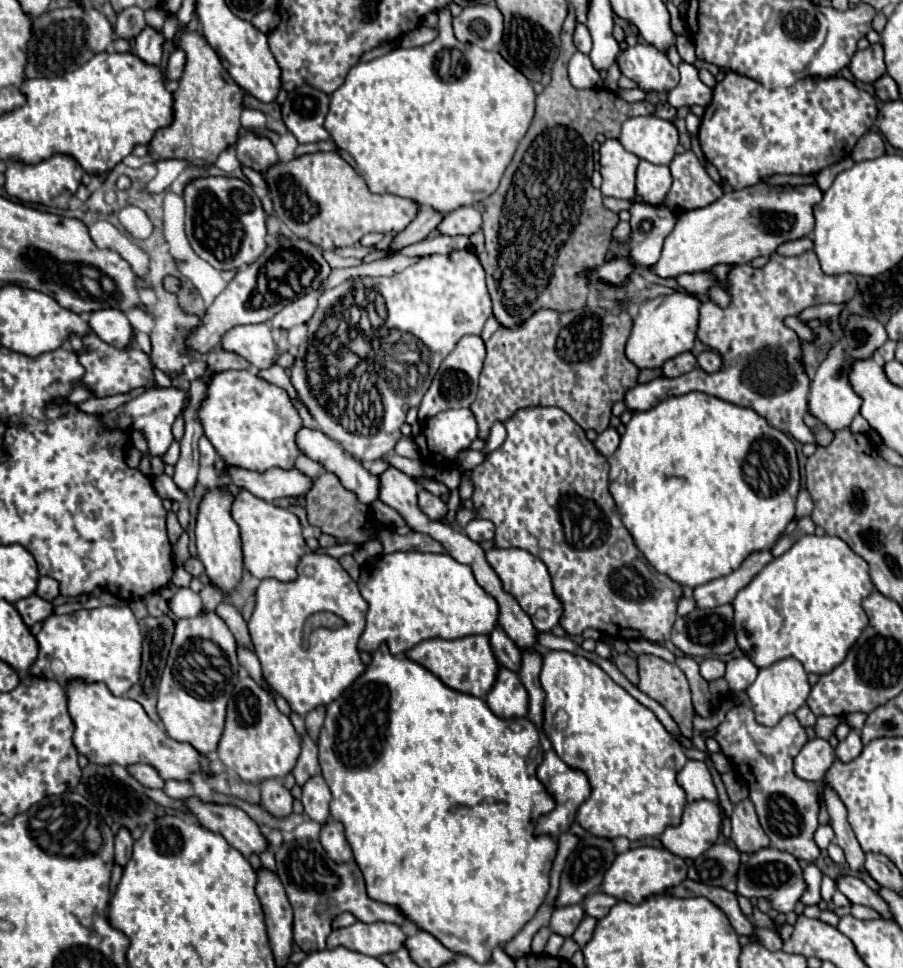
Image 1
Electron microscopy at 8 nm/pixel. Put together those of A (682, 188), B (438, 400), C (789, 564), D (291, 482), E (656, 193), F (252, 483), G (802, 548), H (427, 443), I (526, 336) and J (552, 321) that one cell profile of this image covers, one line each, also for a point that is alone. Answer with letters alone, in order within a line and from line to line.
A
B
C G
D F
E
H
I J

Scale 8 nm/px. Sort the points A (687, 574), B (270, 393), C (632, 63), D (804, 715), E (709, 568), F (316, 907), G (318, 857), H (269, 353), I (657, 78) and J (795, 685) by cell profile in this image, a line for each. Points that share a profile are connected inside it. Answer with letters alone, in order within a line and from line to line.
A E
B
C I
D
F G
H
J

